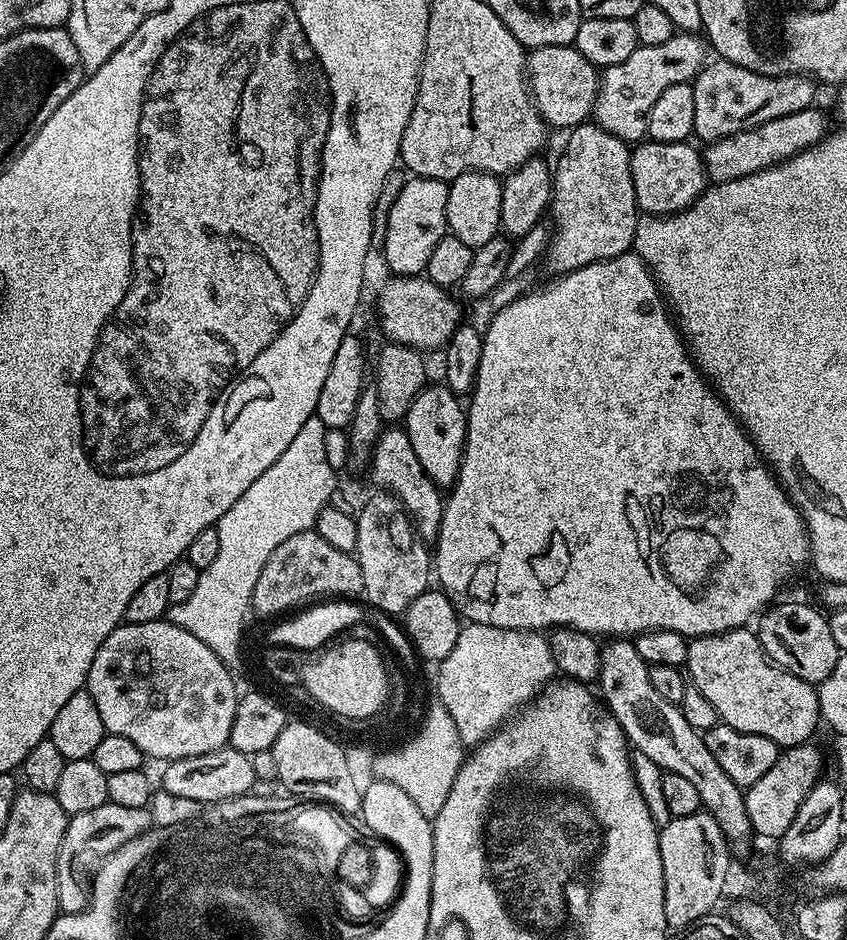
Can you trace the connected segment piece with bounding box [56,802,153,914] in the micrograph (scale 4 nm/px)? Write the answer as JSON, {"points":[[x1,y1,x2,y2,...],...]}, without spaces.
{"points":[[111,802,86,810,86,814,71,817,58,850,56,877,58,878,58,902,61,913,81,912,90,899,90,888,84,885,84,863,87,860,103,861,111,852,117,852,124,843,136,839,141,832,153,827,152,814,148,808,118,806]]}

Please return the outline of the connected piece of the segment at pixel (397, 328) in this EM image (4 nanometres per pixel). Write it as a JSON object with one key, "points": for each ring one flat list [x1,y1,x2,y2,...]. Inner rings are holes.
{"points":[[426,276,393,277,389,281,378,296,378,310,386,338,391,343,410,345,423,352,445,347,464,318,452,294]]}

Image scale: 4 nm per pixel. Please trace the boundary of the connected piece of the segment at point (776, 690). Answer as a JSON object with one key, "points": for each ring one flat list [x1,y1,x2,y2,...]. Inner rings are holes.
{"points":[[747,627,735,628,729,632,719,632,709,636,694,636,688,640,688,659,686,676,702,695,718,710,720,720,734,730,746,734,762,734,762,738,770,738,782,750,797,748,799,744,809,743,816,732,816,724,821,723,818,691,813,685,790,674,785,668,778,667,760,645,759,635]]}

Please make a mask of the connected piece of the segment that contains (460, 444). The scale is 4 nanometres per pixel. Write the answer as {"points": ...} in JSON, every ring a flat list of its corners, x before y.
{"points":[[429,383,410,402,410,410,404,416,402,427,408,433,410,446,414,446,414,454,418,454,418,462,422,462,422,470,441,490,451,489,458,478,458,470,464,453,464,433,468,431,468,417,461,397,448,388,447,384]]}

